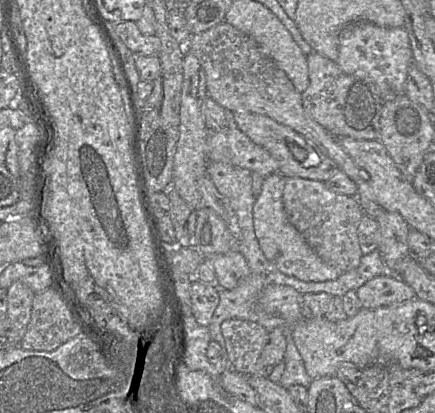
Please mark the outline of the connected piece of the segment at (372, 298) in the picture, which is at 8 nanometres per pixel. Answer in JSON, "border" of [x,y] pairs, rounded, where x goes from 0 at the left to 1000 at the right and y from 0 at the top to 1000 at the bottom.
{"border":[[[892,661],[867,668],[818,702],[830,746],[897,741],[954,719],[952,702],[920,671]]]}

